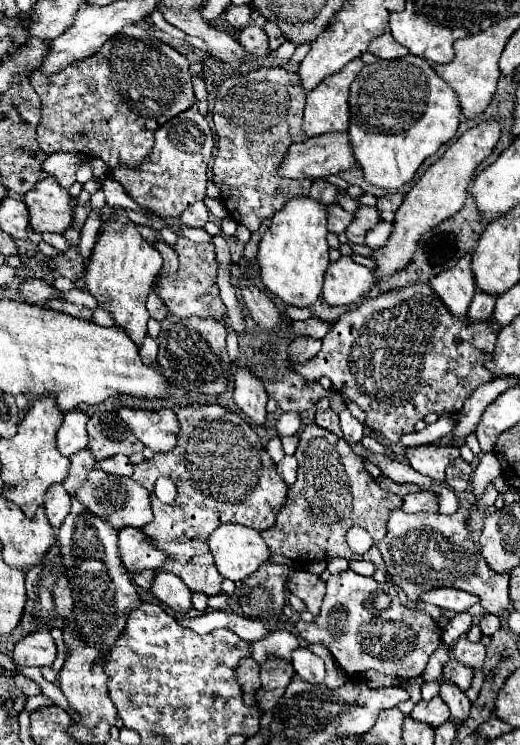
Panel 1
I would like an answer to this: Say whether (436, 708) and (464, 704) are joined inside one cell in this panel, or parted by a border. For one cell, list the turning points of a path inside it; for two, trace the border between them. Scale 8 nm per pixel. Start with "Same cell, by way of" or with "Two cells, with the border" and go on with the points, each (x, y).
Two cells, with the border (439, 695), (441, 696), (441, 698), (443, 698), (445, 704), (447, 704), (448, 711), (451, 711), (450, 719)

